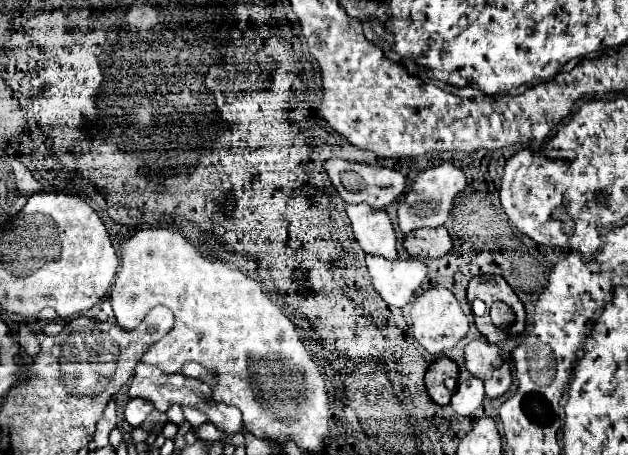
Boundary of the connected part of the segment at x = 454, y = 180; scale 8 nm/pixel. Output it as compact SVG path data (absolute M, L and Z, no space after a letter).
M442 163L420 173L416 181L410 185L410 191L406 193L404 201L398 205L398 227L402 229L402 233L410 233L422 227L436 229L444 225L450 219L450 209L456 195L462 193L464 187L466 187L466 175L452 163Z

